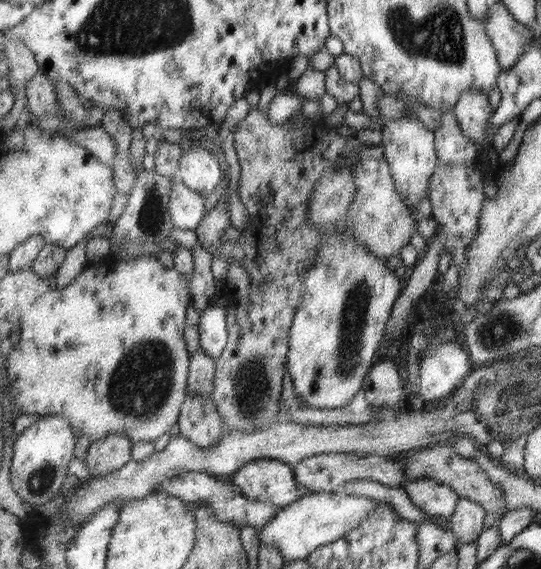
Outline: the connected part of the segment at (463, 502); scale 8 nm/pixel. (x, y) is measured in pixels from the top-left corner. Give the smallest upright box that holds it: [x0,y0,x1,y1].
[448,497,488,544]

